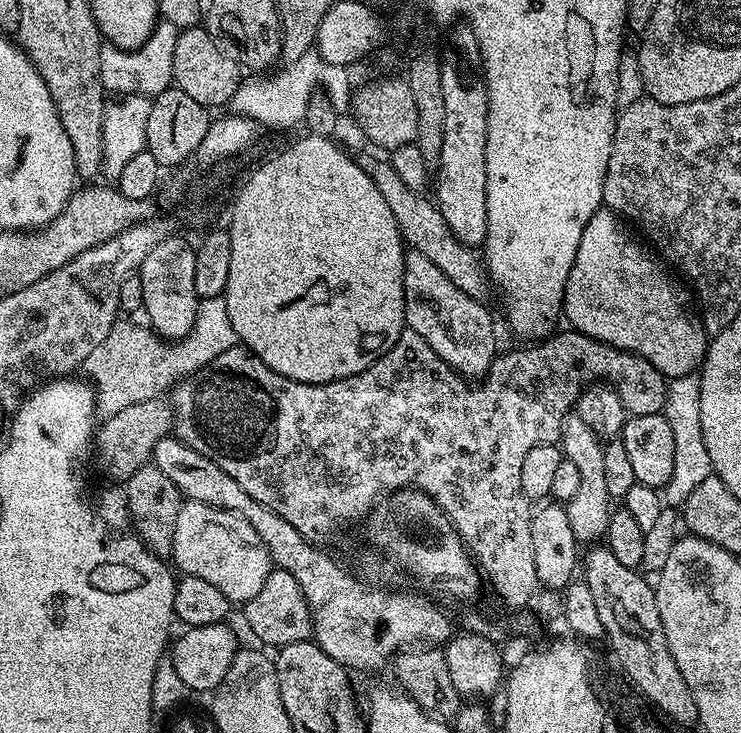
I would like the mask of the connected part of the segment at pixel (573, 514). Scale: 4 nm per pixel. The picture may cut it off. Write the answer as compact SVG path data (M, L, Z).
M572 414L564 421L562 429L562 451L564 459L574 462L574 466L578 466L578 471L582 482L578 485L578 494L574 494L572 500L567 501L568 518L570 526L574 530L577 541L592 540L588 542L596 542L596 540L605 535L608 531L608 517L610 515L610 497L606 490L606 478L604 477L605 467L602 462L602 454L604 453L604 444L600 437L594 434L594 430L590 430L586 426L586 422L582 422L582 418Z

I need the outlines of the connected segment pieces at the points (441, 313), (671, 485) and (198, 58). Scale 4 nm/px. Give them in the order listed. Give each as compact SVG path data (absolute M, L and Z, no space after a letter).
M424 252L404 253L404 323L430 342L430 350L465 378L480 378L497 355L492 316L479 300L472 300Z
M699 375L676 376L669 381L666 406L662 414L670 423L674 437L673 473L670 476L670 482L664 486L660 495L661 507L668 510L672 506L683 505L690 491L713 475L710 454L707 453L701 428L701 382Z
M197 26L183 29L177 35L174 42L172 79L175 87L190 94L194 102L198 102L203 108L215 110L223 104L225 107L234 98L234 90L238 90L242 79L242 68L216 45L216 40L208 32L207 27Z

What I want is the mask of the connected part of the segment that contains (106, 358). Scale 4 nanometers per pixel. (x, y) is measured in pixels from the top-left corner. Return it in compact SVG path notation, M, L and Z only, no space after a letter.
M215 296L199 301L193 328L190 329L188 336L175 345L176 352L168 352L167 346L169 347L169 345L151 327L139 328L136 324L124 325L124 322L118 322L112 327L110 334L106 334L105 340L88 355L86 362L80 364L79 371L85 372L83 375L87 377L95 391L97 417L101 421L106 421L114 414L118 414L118 410L126 410L126 406L145 404L148 400L157 399L158 394L167 393L175 388L181 380L195 376L207 364L212 364L214 358L218 358L220 354L226 354L226 350L237 347L237 344L230 310L226 306L223 296Z

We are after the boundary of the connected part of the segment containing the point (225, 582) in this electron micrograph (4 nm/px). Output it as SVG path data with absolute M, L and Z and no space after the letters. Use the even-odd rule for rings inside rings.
M184 500L178 510L178 522L174 526L174 546L171 563L183 575L202 578L211 582L229 602L243 602L254 598L262 590L268 573L274 565L262 538L254 534L254 526L246 522L235 512L227 512L202 502Z

